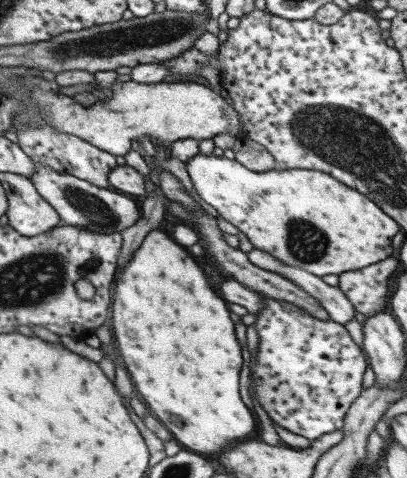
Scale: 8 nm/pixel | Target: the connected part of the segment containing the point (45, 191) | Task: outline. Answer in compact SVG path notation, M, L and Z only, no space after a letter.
M39 163L34 165L35 173L27 178L31 179L40 197L55 209L61 224L81 227L89 232L107 234L120 233L124 228L135 224L136 220L140 218L135 202L132 202L125 194L111 188L96 187L69 174L57 173Z

